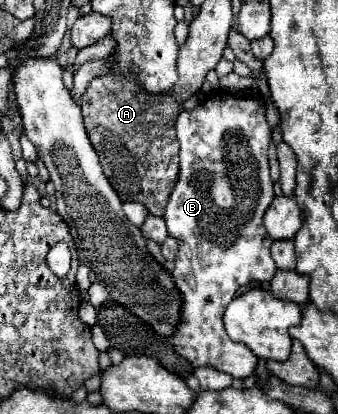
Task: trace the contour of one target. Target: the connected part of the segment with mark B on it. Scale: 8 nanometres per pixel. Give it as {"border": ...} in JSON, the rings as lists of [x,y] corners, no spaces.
{"border":[[[209,96],[203,104],[199,104],[197,108],[193,110],[181,110],[179,112],[179,118],[177,118],[177,140],[181,144],[181,150],[179,150],[179,158],[181,158],[181,166],[179,166],[179,180],[169,196],[169,202],[167,202],[167,208],[165,208],[165,222],[167,222],[167,232],[169,236],[173,236],[179,244],[177,248],[177,256],[175,256],[175,262],[173,262],[173,270],[171,270],[171,276],[175,280],[175,286],[179,286],[179,292],[183,296],[183,320],[179,320],[179,328],[175,328],[175,336],[173,336],[173,348],[179,356],[187,358],[189,364],[193,368],[199,368],[199,366],[211,366],[219,372],[225,372],[225,374],[231,374],[233,378],[247,378],[255,366],[257,366],[257,356],[243,344],[239,342],[233,342],[225,328],[223,328],[223,312],[227,308],[227,304],[235,298],[237,290],[249,282],[265,282],[265,280],[271,280],[273,274],[277,272],[277,266],[271,258],[271,244],[273,244],[273,238],[265,232],[263,228],[263,214],[265,210],[269,208],[271,200],[275,198],[273,194],[273,180],[269,176],[269,162],[267,162],[267,148],[269,148],[269,142],[271,142],[271,132],[269,132],[269,126],[267,126],[267,120],[265,120],[265,104],[261,102],[261,98],[235,98],[235,96]]]}

